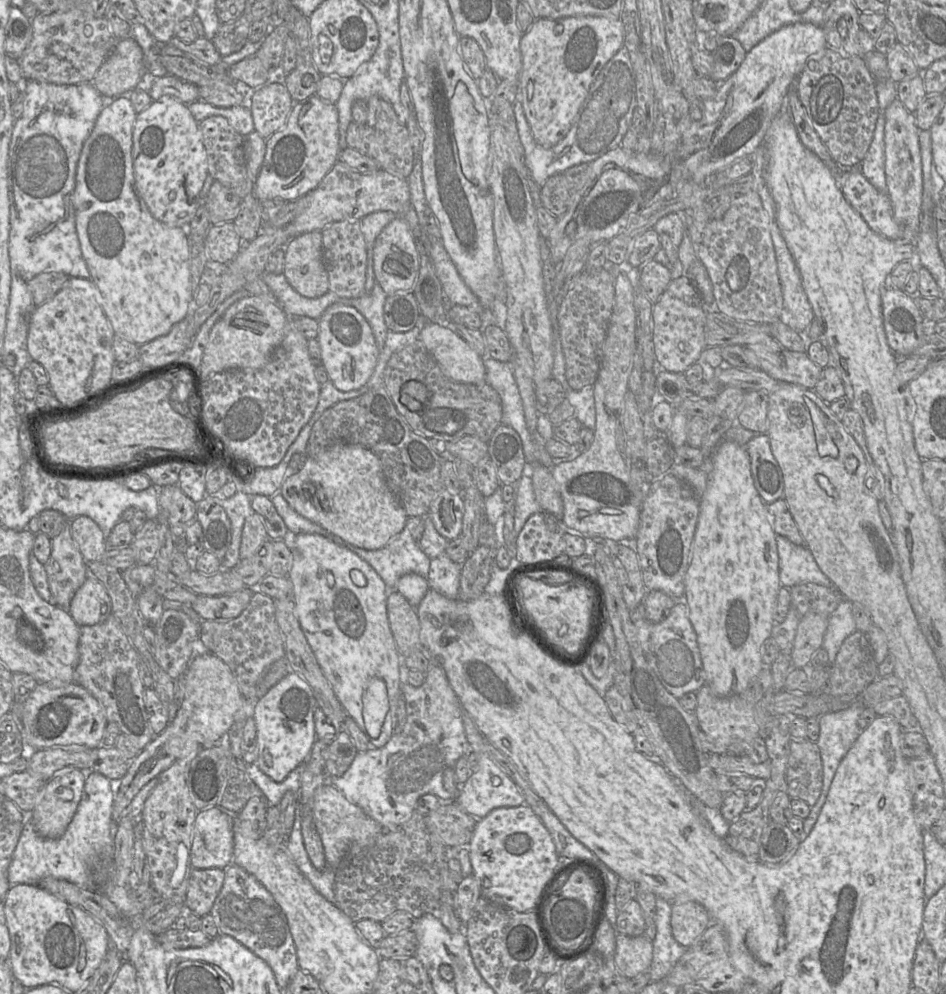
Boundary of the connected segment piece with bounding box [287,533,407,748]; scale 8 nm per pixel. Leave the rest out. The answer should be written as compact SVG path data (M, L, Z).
M297 534L297 535L292 535L292 537L290 538L290 547L292 550L292 567L289 571L288 574L288 580L291 582L292 585L292 597L293 600L295 602L295 613L296 616L299 620L299 624L301 626L301 629L317 659L317 662L324 674L324 676L326 677L326 679L328 680L335 696L337 697L337 699L339 700L339 702L341 703L342 707L344 708L347 716L351 717L356 724L359 726L359 728L362 730L362 732L365 734L365 736L367 737L368 741L369 741L369 747L371 748L381 748L383 746L385 746L388 741L391 739L392 735L393 735L393 729L394 726L396 724L396 716L397 716L397 708L398 708L398 701L399 698L401 697L401 685L404 683L405 681L405 675L406 675L406 668L403 666L403 658L400 656L390 626L389 626L389 622L388 622L388 617L387 617L387 597L388 597L388 593L389 590L394 590L394 589L389 589L386 584L384 583L384 581L381 579L381 577L377 574L377 572L366 562L364 561L362 558L360 558L358 555L356 555L355 553L353 553L352 551L334 543L333 541L325 538L322 535L319 534Z

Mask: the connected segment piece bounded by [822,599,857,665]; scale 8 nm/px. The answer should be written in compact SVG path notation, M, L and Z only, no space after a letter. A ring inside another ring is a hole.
M843 599L829 616L822 641L822 647L828 654L830 665L834 663L843 641L856 630L856 624L852 616L851 601Z

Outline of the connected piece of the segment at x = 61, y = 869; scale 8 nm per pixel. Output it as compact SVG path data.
M86 772L82 798L62 836L55 839L40 836L31 818L28 818L8 868L9 883L39 886L42 879L53 877L82 889L101 891L102 884L111 877L114 870L114 838L118 828L118 822L112 819L114 799L110 779L98 772Z

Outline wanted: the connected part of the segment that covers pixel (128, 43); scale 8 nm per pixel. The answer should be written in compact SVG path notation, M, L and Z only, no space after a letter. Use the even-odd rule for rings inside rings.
M128 36L118 40L99 68L93 85L104 98L117 98L136 89L145 73L143 50Z

